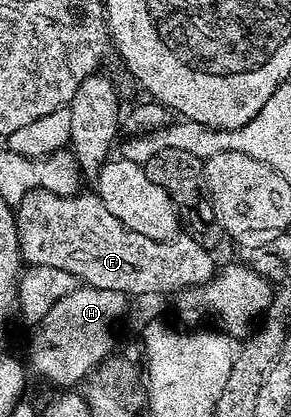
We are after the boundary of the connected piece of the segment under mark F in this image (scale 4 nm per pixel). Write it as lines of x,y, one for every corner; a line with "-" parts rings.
36,190
27,192
21,203
16,204
17,237
21,246
21,258
26,264
38,267
51,265
51,269
67,269
82,284
99,289
124,291
130,297
136,295
165,295
168,291
180,293
186,287
200,287
212,279
219,263
213,260
214,252
199,245
188,233
178,234
175,239
152,239
135,233
114,217
95,193
78,193
59,196
55,193

